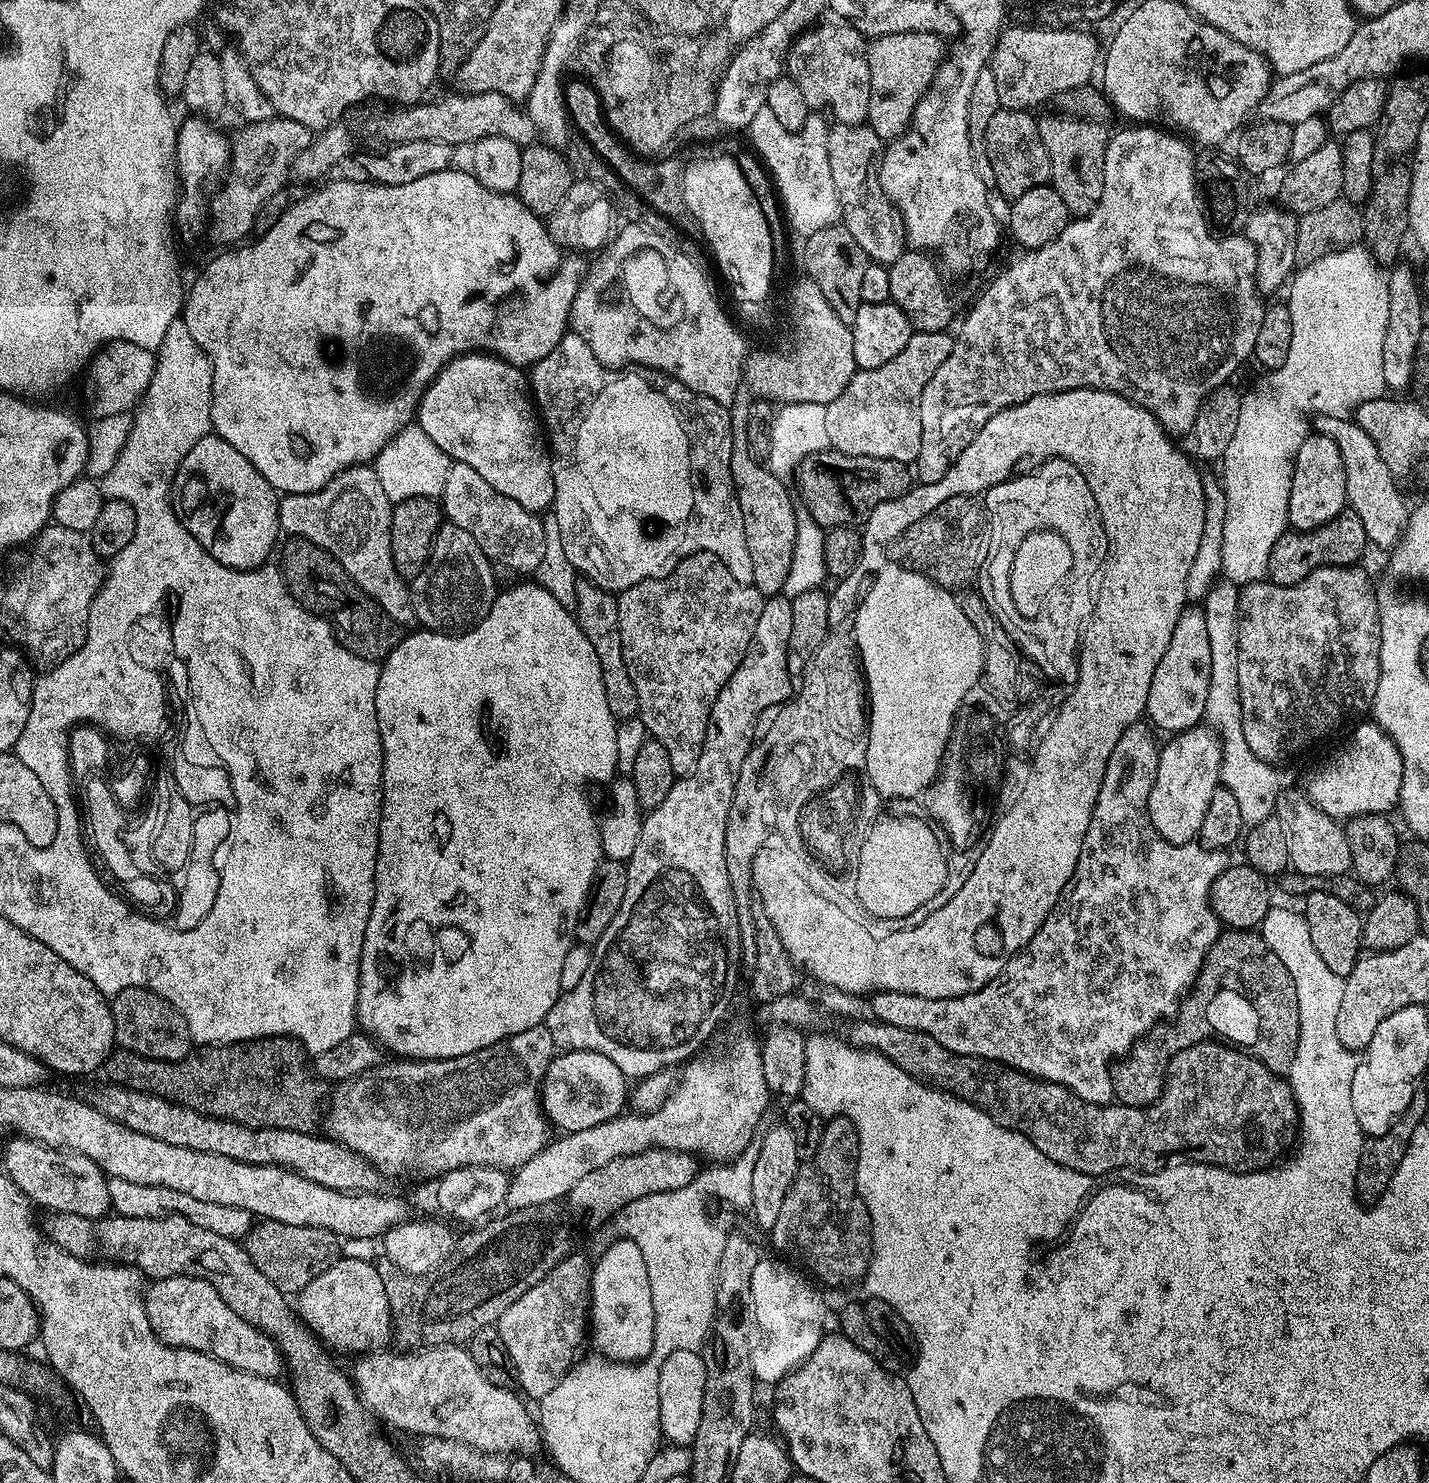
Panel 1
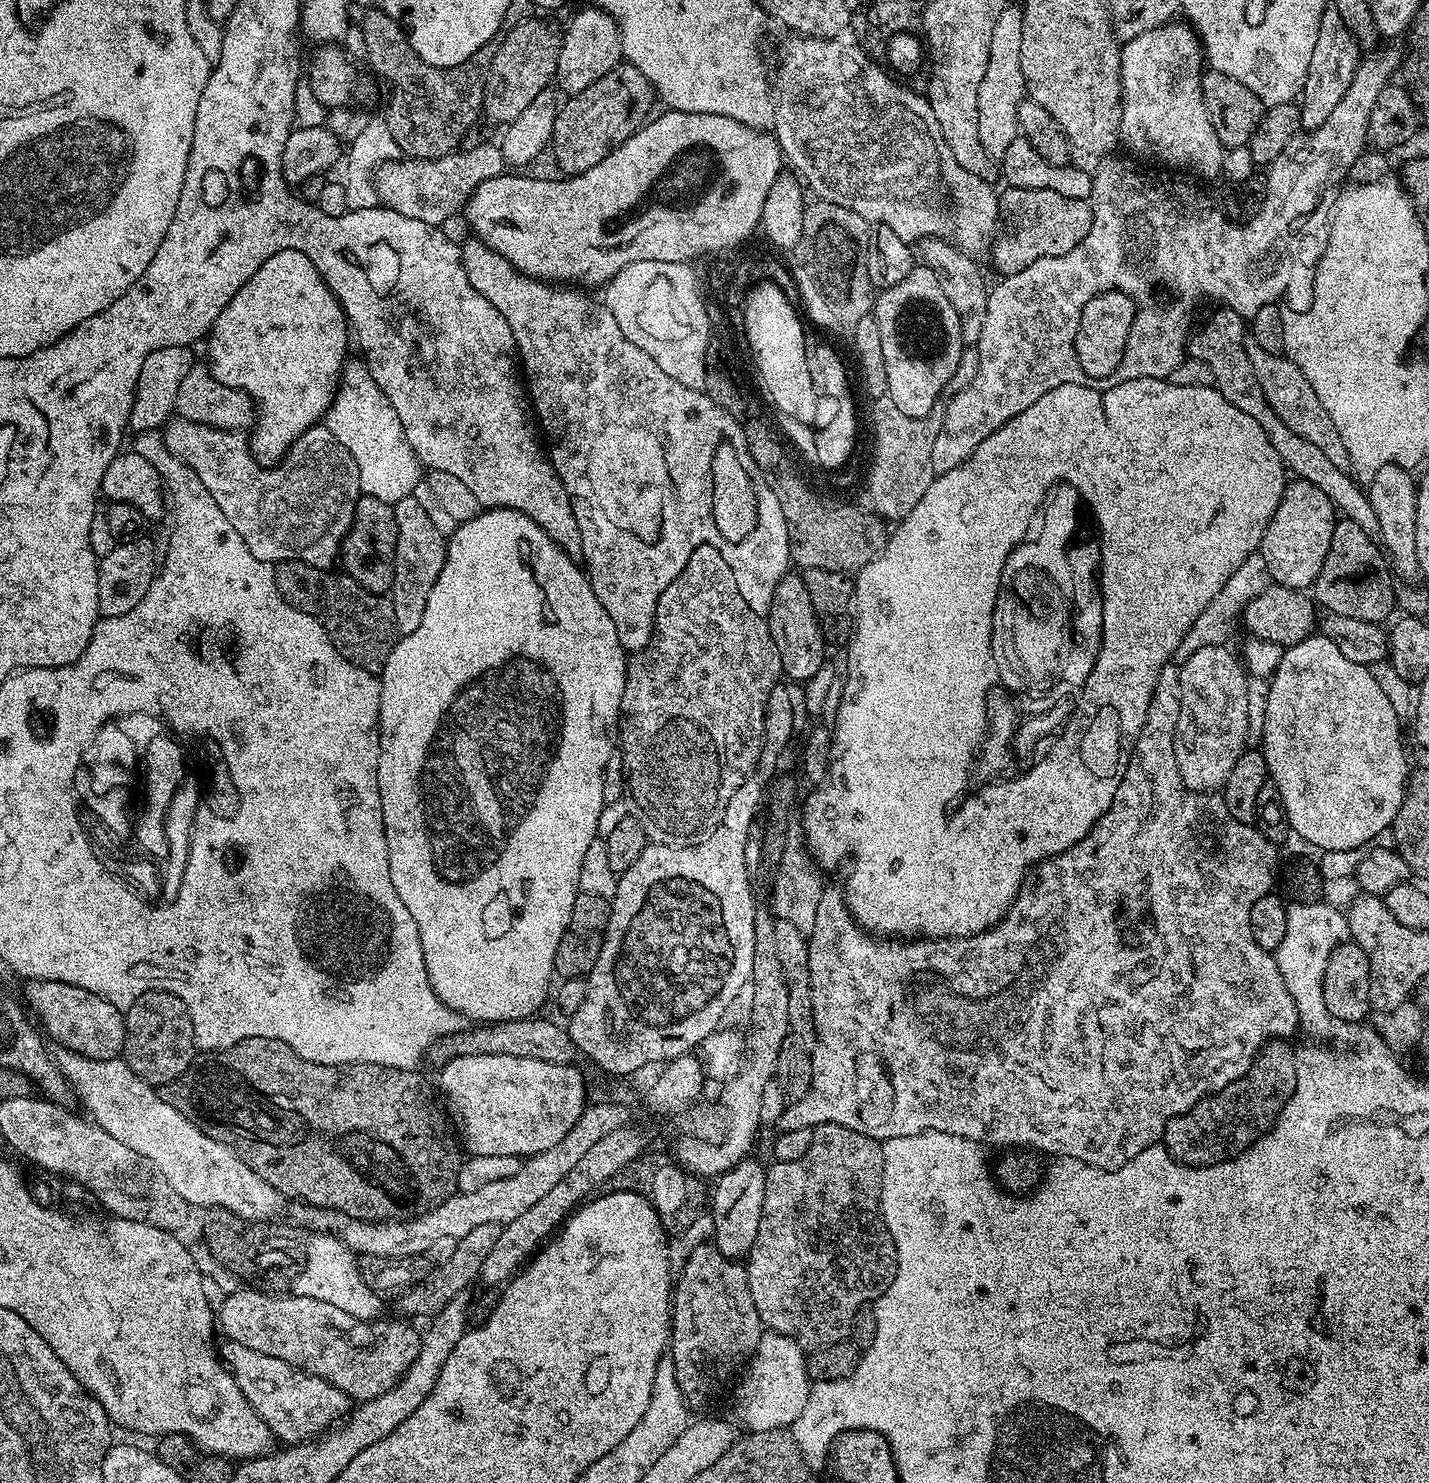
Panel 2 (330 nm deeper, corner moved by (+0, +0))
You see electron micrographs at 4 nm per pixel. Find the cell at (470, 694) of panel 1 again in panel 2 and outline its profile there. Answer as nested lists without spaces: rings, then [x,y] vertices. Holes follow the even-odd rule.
[[[489,508],[489,509],[487,509],[487,510],[481,510],[481,511],[480,511],[480,512],[479,512],[479,513],[477,513],[477,515],[476,515],[476,516],[474,516],[474,517],[472,517],[472,518],[470,518],[470,519],[469,519],[469,520],[468,520],[468,521],[466,521],[466,522],[464,522],[464,523],[457,523],[457,525],[456,525],[456,529],[455,529],[455,530],[454,530],[454,532],[453,532],[453,534],[452,534],[452,536],[450,536],[450,537],[447,537],[447,540],[446,540],[446,543],[447,543],[447,546],[448,546],[448,553],[447,553],[447,554],[446,554],[446,556],[445,556],[445,558],[444,558],[444,565],[443,565],[443,566],[442,566],[442,572],[441,572],[441,573],[440,573],[440,574],[438,574],[438,580],[437,580],[437,581],[436,581],[436,582],[434,582],[434,590],[430,590],[430,598],[426,598],[426,610],[422,610],[422,622],[418,622],[418,630],[414,630],[414,631],[413,631],[413,632],[411,632],[411,633],[410,633],[410,634],[409,634],[409,636],[400,636],[400,637],[399,637],[399,639],[397,639],[397,642],[396,642],[396,645],[395,645],[395,646],[394,646],[394,650],[390,650],[390,658],[386,658],[386,662],[385,662],[385,663],[384,663],[384,668],[383,668],[383,669],[382,669],[382,670],[381,670],[381,671],[380,671],[380,672],[379,672],[379,673],[378,673],[378,679],[379,679],[379,682],[380,682],[380,757],[379,757],[379,758],[378,758],[378,790],[379,790],[379,791],[380,791],[380,797],[381,797],[381,798],[382,798],[382,826],[383,826],[383,827],[384,827],[384,829],[385,829],[385,830],[386,830],[386,850],[387,850],[387,851],[388,851],[388,853],[389,853],[389,854],[390,854],[390,882],[394,882],[394,891],[396,891],[396,893],[397,893],[397,894],[398,894],[398,898],[402,898],[402,906],[406,906],[406,910],[410,910],[410,914],[414,914],[414,922],[415,922],[415,923],[416,923],[416,924],[417,924],[417,925],[418,925],[418,938],[422,938],[422,958],[423,958],[423,959],[424,959],[424,969],[425,969],[425,970],[426,970],[426,974],[427,974],[427,975],[428,975],[428,981],[429,981],[429,982],[430,982],[430,986],[431,986],[431,987],[432,987],[432,989],[433,989],[433,990],[434,990],[434,994],[435,994],[435,995],[436,995],[436,997],[437,997],[437,998],[438,998],[438,999],[439,999],[439,1000],[441,1000],[441,1001],[442,1001],[442,1002],[443,1002],[443,1003],[444,1003],[444,1005],[445,1005],[445,1006],[447,1006],[447,1008],[449,1008],[449,1009],[450,1009],[450,1010],[454,1010],[454,1011],[455,1011],[455,1012],[457,1012],[457,1014],[458,1014],[458,1015],[459,1015],[459,1016],[460,1016],[460,1017],[462,1017],[462,1018],[467,1018],[467,1019],[468,1019],[468,1016],[469,1016],[469,1018],[470,1018],[470,1019],[472,1019],[472,1020],[476,1020],[476,1021],[472,1021],[472,1022],[487,1022],[487,1023],[489,1023],[489,1024],[497,1024],[497,1023],[498,1023],[498,1022],[502,1022],[502,1021],[503,1021],[503,1020],[526,1020],[526,1019],[529,1019],[529,1018],[532,1018],[532,1017],[535,1017],[535,1016],[536,1016],[536,1015],[537,1015],[537,1013],[539,1013],[539,1012],[536,1012],[536,1011],[538,1011],[538,1010],[539,1010],[539,1008],[540,1008],[540,1007],[542,1007],[542,1006],[543,1006],[543,1004],[544,1004],[544,999],[546,999],[546,998],[547,998],[547,996],[548,996],[548,999],[549,999],[549,996],[550,996],[550,989],[551,989],[551,988],[552,988],[552,987],[553,987],[553,984],[554,984],[554,969],[555,969],[555,967],[556,967],[556,951],[557,951],[557,950],[558,950],[558,942],[559,942],[559,941],[560,941],[560,939],[561,939],[561,938],[562,938],[562,934],[566,934],[566,926],[570,926],[570,910],[574,910],[574,898],[575,898],[575,897],[576,897],[576,894],[577,894],[577,892],[579,892],[579,891],[580,891],[580,871],[581,871],[581,870],[582,870],[582,858],[586,858],[586,850],[590,850],[590,842],[591,842],[591,841],[592,841],[592,840],[595,840],[595,839],[597,839],[597,835],[596,835],[596,831],[597,831],[597,830],[598,830],[598,818],[599,818],[599,815],[600,815],[600,814],[602,814],[602,810],[603,810],[603,808],[604,808],[604,806],[605,806],[605,802],[604,802],[604,771],[605,771],[605,770],[606,770],[606,762],[607,762],[607,761],[608,761],[608,760],[609,760],[609,759],[610,759],[610,758],[611,758],[611,756],[612,756],[612,755],[614,755],[614,737],[615,737],[615,736],[616,736],[616,735],[617,735],[617,732],[618,732],[618,721],[619,721],[619,719],[620,719],[620,703],[621,703],[621,702],[622,702],[622,694],[623,694],[623,693],[624,693],[624,683],[625,683],[625,682],[626,682],[626,672],[627,672],[627,670],[628,670],[628,660],[627,660],[627,659],[626,659],[626,653],[625,653],[625,651],[624,651],[624,648],[623,648],[623,646],[622,646],[622,645],[620,645],[620,639],[619,639],[619,638],[618,638],[618,630],[614,630],[614,622],[613,622],[613,620],[611,620],[611,618],[610,618],[610,614],[606,614],[606,606],[602,606],[602,602],[598,602],[598,594],[594,594],[594,590],[593,590],[593,589],[592,589],[592,582],[591,582],[591,580],[589,580],[589,579],[588,579],[588,577],[587,577],[587,575],[586,575],[586,572],[585,572],[585,569],[584,569],[584,568],[583,568],[583,567],[581,567],[581,565],[580,565],[580,564],[579,564],[579,563],[577,563],[577,561],[576,561],[576,560],[575,560],[575,559],[572,559],[572,558],[571,558],[571,557],[569,557],[569,556],[567,556],[567,555],[565,555],[565,553],[564,553],[564,552],[563,552],[563,550],[561,550],[561,549],[560,549],[560,548],[559,548],[559,546],[558,546],[558,545],[556,545],[556,543],[554,543],[554,541],[552,541],[552,540],[551,540],[551,539],[550,539],[550,538],[549,538],[549,536],[548,536],[548,535],[547,535],[547,534],[546,534],[546,530],[542,530],[542,526],[538,526],[538,522],[534,522],[534,521],[533,521],[533,520],[531,520],[531,519],[530,519],[530,518],[526,518],[526,514],[522,514],[522,513],[521,513],[521,512],[519,512],[519,511],[518,511],[518,510],[510,510],[510,509],[509,509],[509,508]]]

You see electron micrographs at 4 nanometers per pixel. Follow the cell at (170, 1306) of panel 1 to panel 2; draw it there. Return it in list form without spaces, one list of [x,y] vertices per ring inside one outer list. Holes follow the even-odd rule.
[[[244,1286],[223,1297],[224,1305],[218,1308],[219,1331],[221,1328],[227,1339],[250,1346],[250,1350],[258,1350],[258,1354],[282,1358],[282,1362],[330,1382],[330,1386],[342,1390],[353,1401],[363,1402],[386,1394],[397,1384],[410,1362],[418,1358],[421,1333],[408,1324],[399,1324],[396,1320],[373,1323],[372,1341],[365,1348],[359,1348],[344,1337],[344,1324],[351,1325],[353,1319],[338,1310],[338,1306],[318,1302],[318,1298],[269,1294],[264,1290],[255,1292],[252,1288],[255,1287]]]

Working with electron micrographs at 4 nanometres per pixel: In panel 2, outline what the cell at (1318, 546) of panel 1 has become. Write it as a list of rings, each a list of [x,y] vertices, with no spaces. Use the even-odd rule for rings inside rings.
[[[1340,518],[1337,519],[1334,534],[1330,538],[1326,562],[1322,562],[1322,570],[1310,592],[1315,603],[1325,613],[1362,618],[1366,622],[1383,625],[1384,619],[1398,608],[1398,588],[1397,585],[1392,585],[1392,580],[1394,581],[1394,573],[1373,533],[1362,530],[1358,522]]]

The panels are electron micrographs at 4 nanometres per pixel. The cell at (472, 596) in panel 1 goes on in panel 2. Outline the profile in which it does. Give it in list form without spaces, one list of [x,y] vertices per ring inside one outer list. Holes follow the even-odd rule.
[[[412,495],[402,498],[395,504],[394,518],[396,519],[396,549],[394,550],[394,582],[390,599],[397,633],[400,636],[409,636],[411,632],[418,630],[418,622],[422,622],[422,610],[426,610],[426,598],[430,598],[430,590],[434,590],[434,582],[438,580],[438,574],[442,572],[448,546],[446,537],[437,531],[430,522],[424,507],[421,507],[421,504]]]

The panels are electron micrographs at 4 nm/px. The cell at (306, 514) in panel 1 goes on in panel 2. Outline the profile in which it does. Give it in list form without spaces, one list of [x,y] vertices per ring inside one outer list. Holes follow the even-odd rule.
[[[179,418],[169,419],[168,423],[162,429],[166,446],[171,454],[176,455],[183,464],[190,466],[194,473],[202,480],[206,489],[210,490],[211,497],[218,502],[218,507],[226,514],[227,521],[234,526],[234,530],[238,530],[238,534],[242,534],[242,542],[246,542],[246,546],[250,546],[250,554],[254,558],[258,558],[261,562],[279,562],[282,560],[301,560],[315,568],[331,569],[337,563],[340,555],[340,544],[344,541],[344,536],[350,530],[350,526],[354,522],[354,510],[356,504],[361,498],[360,483],[358,482],[358,466],[354,466],[354,458],[350,458],[350,450],[346,450],[346,446],[342,446],[342,442],[338,442],[338,438],[334,438],[334,434],[330,434],[330,430],[326,426],[317,426],[307,428],[304,433],[292,445],[289,446],[288,452],[283,460],[279,461],[275,466],[262,466],[260,461],[252,455],[250,451],[250,440],[243,431],[233,430],[231,428],[215,428],[206,423],[190,422]]]

